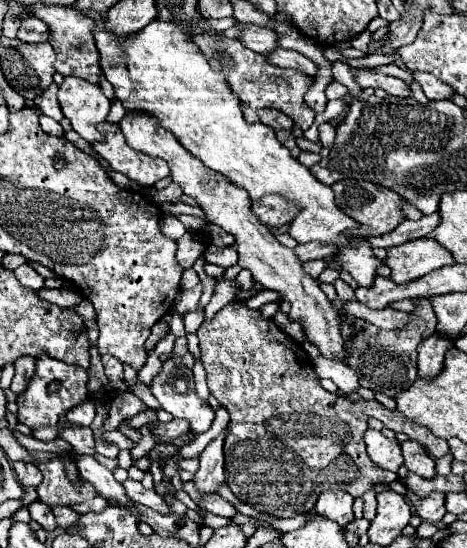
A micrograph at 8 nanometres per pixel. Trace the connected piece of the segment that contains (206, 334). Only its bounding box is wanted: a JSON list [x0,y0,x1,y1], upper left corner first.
[197,306,451,518]

